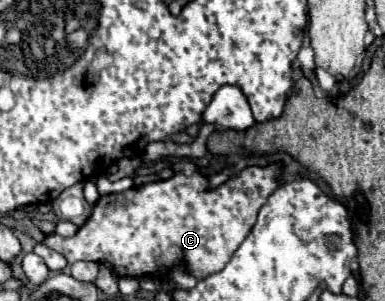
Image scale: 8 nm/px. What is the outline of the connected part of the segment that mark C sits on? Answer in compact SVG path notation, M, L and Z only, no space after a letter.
M179 160L175 166L175 176L169 180L133 186L121 194L107 194L95 204L91 218L79 228L79 232L71 238L61 238L59 234L51 234L43 240L49 248L61 252L69 264L77 260L91 260L91 262L109 262L119 276L135 276L141 278L145 274L161 276L165 270L173 268L175 264L185 262L187 270L197 278L205 278L213 272L225 268L227 260L231 260L235 248L247 238L251 232L259 208L265 204L267 196L279 186L281 170L243 170L239 176L227 180L219 188L207 192L207 178L199 174L197 166L189 160Z

